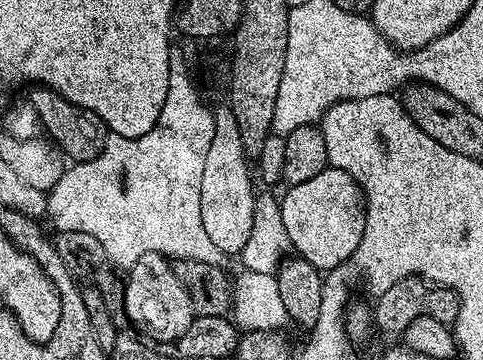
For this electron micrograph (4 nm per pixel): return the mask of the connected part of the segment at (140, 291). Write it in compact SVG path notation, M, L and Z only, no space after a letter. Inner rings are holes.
M145 252L138 255L136 263L130 266L127 267L128 278L126 274L126 281L123 283L122 311L145 339L153 338L156 342L175 344L182 332L190 328L194 317L188 289L182 284L182 280L178 280L172 262L165 255Z

